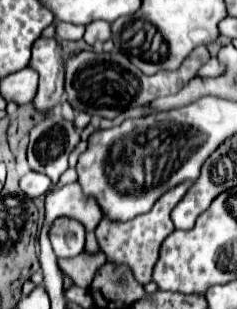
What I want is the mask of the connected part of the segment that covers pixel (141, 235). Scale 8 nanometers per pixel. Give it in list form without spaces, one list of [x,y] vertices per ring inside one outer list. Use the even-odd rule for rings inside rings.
[[[185,181],[185,183],[177,185],[175,189],[167,191],[153,205],[151,211],[147,211],[143,215],[137,215],[131,221],[119,223],[119,221],[101,219],[101,223],[95,229],[95,235],[97,235],[97,241],[99,241],[101,251],[107,255],[107,261],[109,263],[115,263],[115,265],[127,265],[131,269],[131,273],[133,273],[133,277],[135,277],[137,283],[141,283],[141,285],[149,283],[151,281],[153,267],[155,267],[155,263],[159,259],[159,247],[165,241],[165,237],[175,229],[173,227],[173,221],[171,221],[171,209],[181,201],[181,197],[187,193],[187,189],[191,185],[193,185],[191,181]]]

